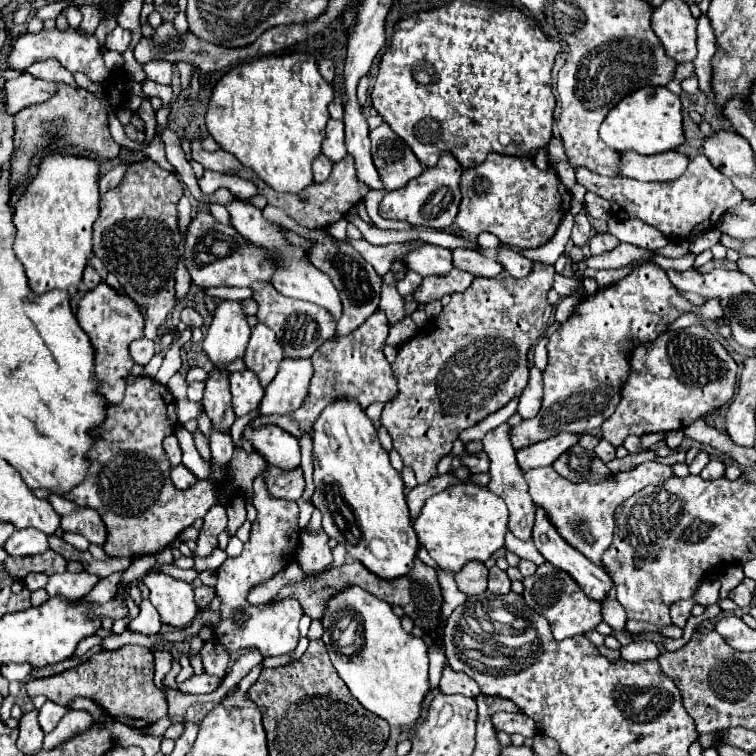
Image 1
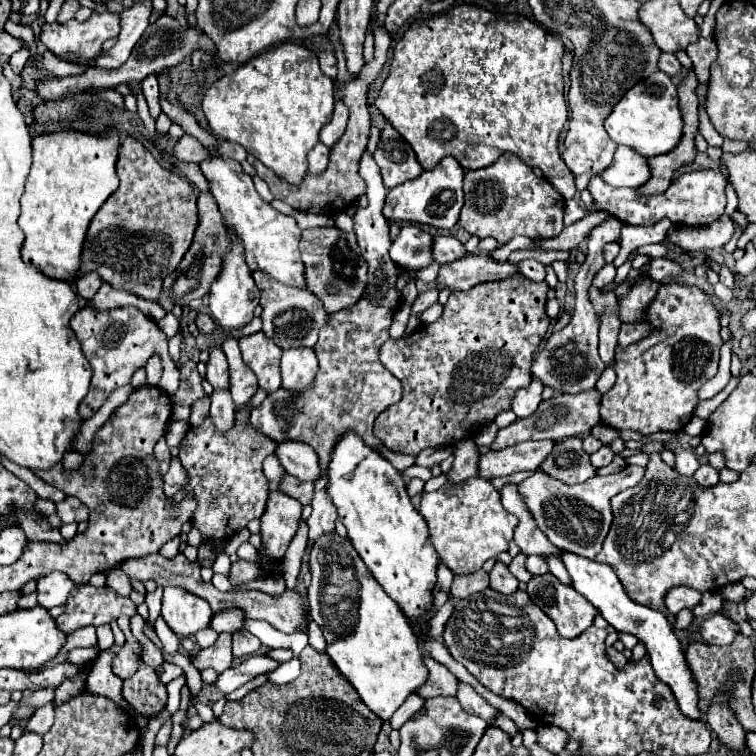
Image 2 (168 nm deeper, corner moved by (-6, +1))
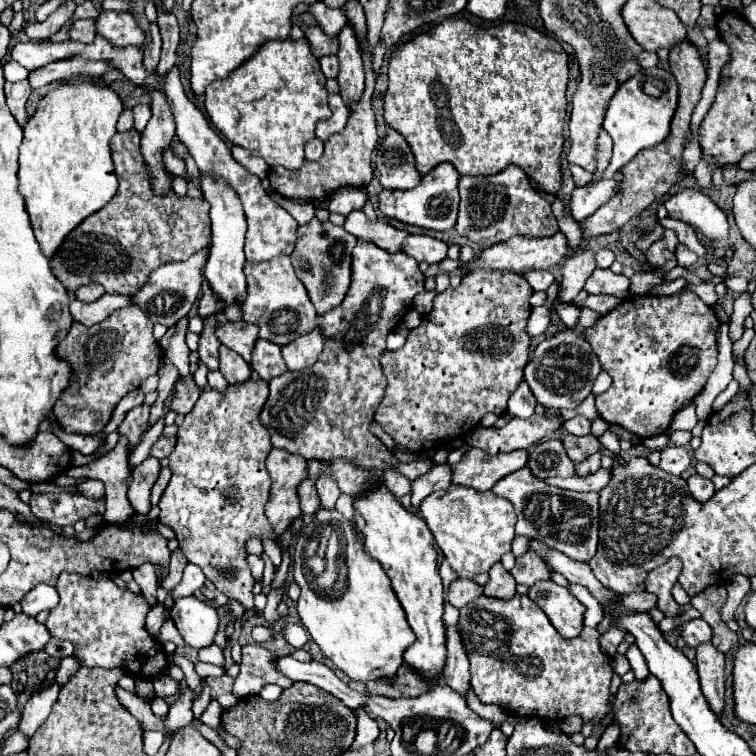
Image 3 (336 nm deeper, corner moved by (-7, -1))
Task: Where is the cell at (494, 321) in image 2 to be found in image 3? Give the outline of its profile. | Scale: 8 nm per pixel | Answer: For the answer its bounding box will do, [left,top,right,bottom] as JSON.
[375,269,533,451]

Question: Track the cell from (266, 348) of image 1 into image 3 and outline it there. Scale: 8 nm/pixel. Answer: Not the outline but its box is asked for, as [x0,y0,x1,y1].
[251,339,287,381]

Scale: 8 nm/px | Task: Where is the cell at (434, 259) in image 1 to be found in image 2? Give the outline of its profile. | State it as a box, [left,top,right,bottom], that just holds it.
[390,225,434,269]

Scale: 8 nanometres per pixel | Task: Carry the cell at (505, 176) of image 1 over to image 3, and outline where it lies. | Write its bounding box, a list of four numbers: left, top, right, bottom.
[455,165,559,249]

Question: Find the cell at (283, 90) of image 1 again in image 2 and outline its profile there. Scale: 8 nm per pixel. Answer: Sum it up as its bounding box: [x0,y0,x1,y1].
[202,43,334,185]

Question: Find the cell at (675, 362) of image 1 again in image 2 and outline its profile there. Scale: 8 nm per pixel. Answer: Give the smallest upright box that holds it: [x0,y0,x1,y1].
[600,281,724,435]

